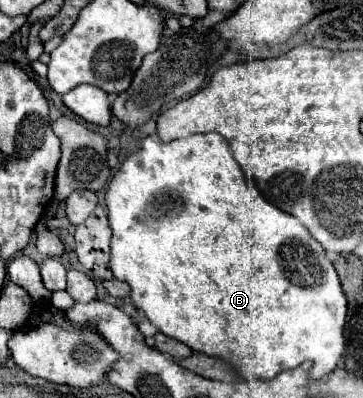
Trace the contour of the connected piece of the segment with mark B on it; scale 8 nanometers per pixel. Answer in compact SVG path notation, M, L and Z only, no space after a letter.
M193 134L187 138L161 142L159 138L147 138L141 148L133 154L129 154L119 170L113 174L107 190L105 190L105 202L107 202L107 218L109 226L113 230L111 238L111 260L109 270L113 276L121 282L127 282L131 286L131 300L137 310L141 310L153 326L157 326L165 336L171 336L183 344L187 344L195 352L203 352L209 356L225 358L231 366L237 368L245 378L249 380L267 380L277 376L281 370L297 368L301 362L311 360L313 362L313 378L323 378L325 374L333 372L337 368L337 360L343 354L345 348L345 316L347 316L347 300L343 296L337 272L319 246L319 242L303 228L303 224L269 204L261 192L247 182L241 166L231 158L229 144L221 134Z

